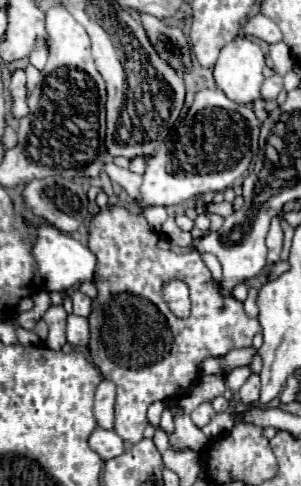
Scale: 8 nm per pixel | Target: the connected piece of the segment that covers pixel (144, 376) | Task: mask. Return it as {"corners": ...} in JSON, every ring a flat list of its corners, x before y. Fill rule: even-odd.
{"corners":[[107,206,107,208,101,208,93,218,91,218,91,226,89,226,89,250,97,256,99,264,97,264,97,276,95,276,95,286,99,290,99,296,93,300,93,312,89,316,89,326,91,326,91,342,89,342,89,350,91,350,91,358,93,358,93,364,101,370,101,374,115,382,117,386,117,402,115,402,115,432,123,438,123,440,129,440,133,444,141,442,141,432,147,428,147,408,149,404,157,402,157,400,179,400,181,396,185,396,185,392,197,382,199,378,199,366,205,358,221,358,225,356,225,352,231,352,235,348,249,348,251,346,251,340,255,334,261,332,261,324,259,324,259,318,251,318,245,314,243,310,243,302,235,300,233,296,223,296,221,294,221,282,213,280,211,272,205,268,205,264,201,262,201,254,195,250,195,252,189,252,189,254,175,254,171,250,163,250,159,248,159,234,155,230,149,228,149,224,145,222,143,214,133,214,129,212,127,208,121,208,121,206],[169,280,183,280,189,290,191,290,191,316,181,320,177,316,173,316,173,312,169,312,169,306,165,304,163,296,161,296,161,290,163,286,169,282]]}

